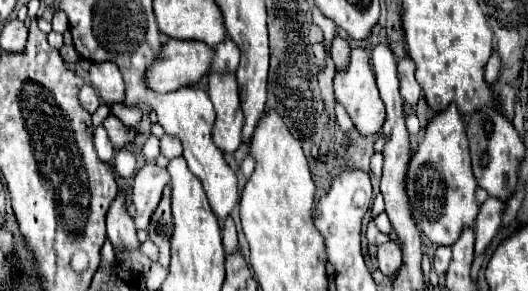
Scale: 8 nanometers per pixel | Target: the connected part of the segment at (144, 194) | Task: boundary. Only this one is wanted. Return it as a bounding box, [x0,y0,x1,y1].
[132,162,170,231]

